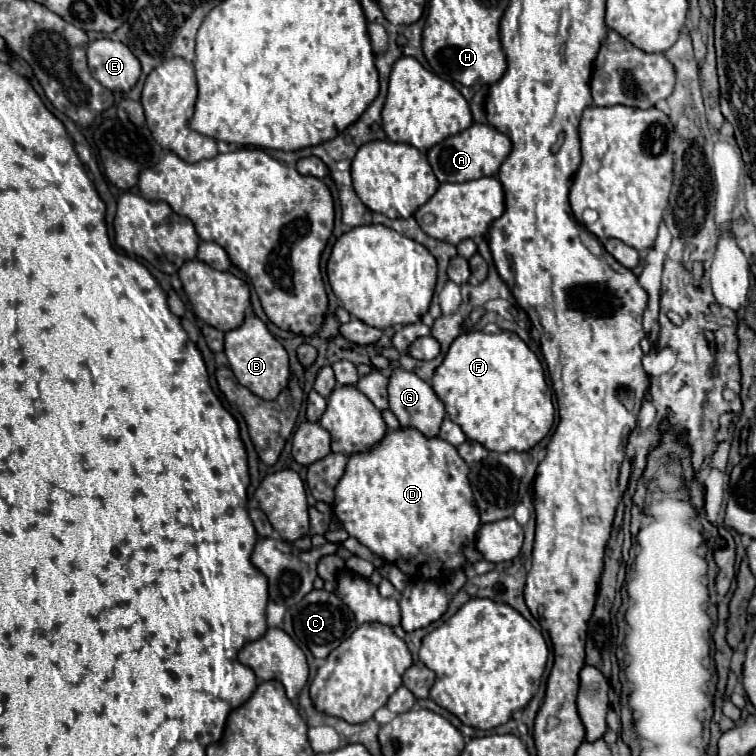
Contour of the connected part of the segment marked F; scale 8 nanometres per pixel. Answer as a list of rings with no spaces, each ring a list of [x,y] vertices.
[[[467,331],[453,339],[431,387],[443,401],[451,421],[489,451],[529,451],[551,429],[555,409],[537,355],[513,331]]]

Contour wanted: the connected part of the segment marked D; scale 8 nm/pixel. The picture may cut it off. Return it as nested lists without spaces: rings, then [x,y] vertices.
[[[399,427],[395,431],[387,431],[385,437],[369,451],[349,455],[345,473],[335,487],[333,511],[345,531],[385,563],[397,565],[403,573],[419,579],[447,579],[455,569],[465,569],[473,561],[481,559],[475,549],[475,537],[481,521],[473,507],[467,473],[469,467],[463,457],[459,457],[457,447],[441,437],[429,439],[413,427]]]

